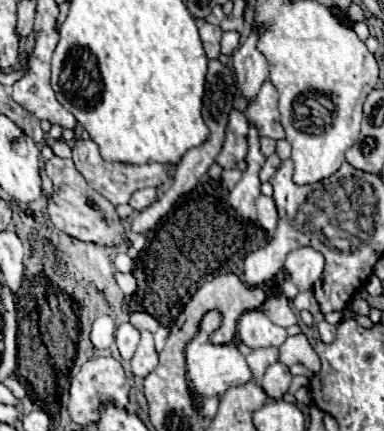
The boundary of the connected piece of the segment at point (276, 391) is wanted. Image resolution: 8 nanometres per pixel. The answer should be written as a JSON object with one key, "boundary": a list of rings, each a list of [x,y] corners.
{"boundary":[[[276,362],[276,364],[272,364],[272,366],[266,370],[266,374],[264,374],[260,386],[262,386],[264,392],[268,394],[268,398],[272,398],[272,400],[282,400],[282,396],[284,396],[284,394],[288,392],[288,388],[290,388],[290,382],[292,382],[292,374],[288,372],[288,366],[282,364],[282,362]]]}

